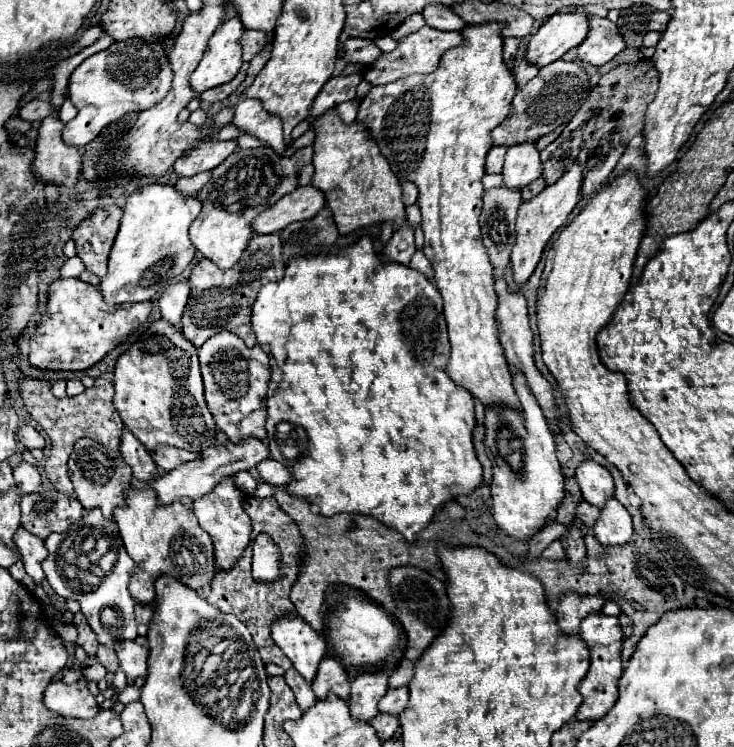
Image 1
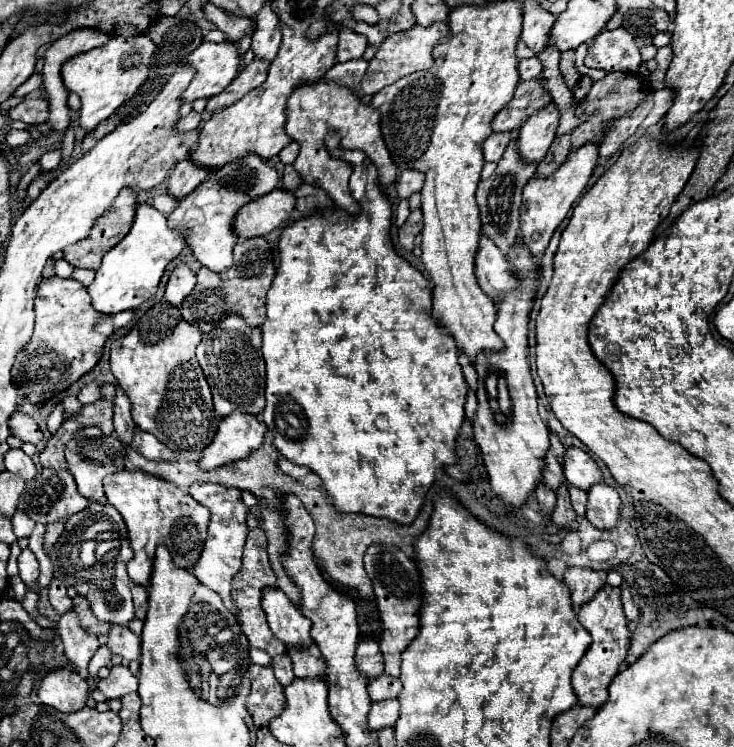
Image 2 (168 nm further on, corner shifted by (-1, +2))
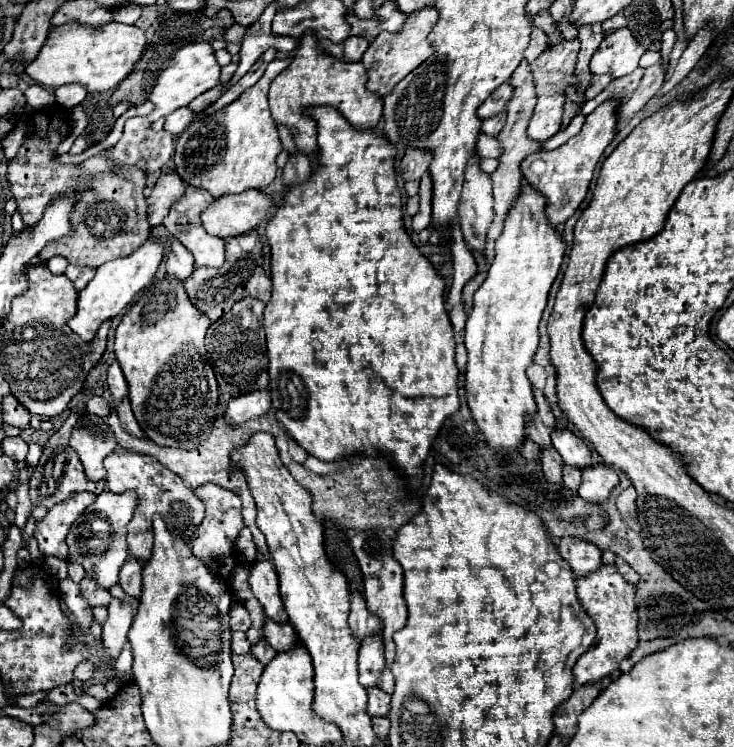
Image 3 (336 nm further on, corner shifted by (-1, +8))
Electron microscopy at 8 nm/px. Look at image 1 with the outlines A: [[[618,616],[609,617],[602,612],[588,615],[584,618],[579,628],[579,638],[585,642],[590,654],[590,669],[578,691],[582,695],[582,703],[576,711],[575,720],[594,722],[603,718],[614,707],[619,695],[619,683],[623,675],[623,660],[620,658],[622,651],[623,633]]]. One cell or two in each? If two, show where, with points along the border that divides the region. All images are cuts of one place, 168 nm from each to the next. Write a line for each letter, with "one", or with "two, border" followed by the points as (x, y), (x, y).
A: one

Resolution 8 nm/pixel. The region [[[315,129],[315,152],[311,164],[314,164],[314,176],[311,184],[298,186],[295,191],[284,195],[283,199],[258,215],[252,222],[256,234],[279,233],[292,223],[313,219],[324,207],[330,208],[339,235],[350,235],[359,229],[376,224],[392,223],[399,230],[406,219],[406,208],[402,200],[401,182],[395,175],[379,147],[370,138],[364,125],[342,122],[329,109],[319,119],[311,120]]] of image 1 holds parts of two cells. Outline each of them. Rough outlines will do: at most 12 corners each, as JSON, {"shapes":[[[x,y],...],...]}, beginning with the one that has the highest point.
{"shapes":[[[329,109],[311,185],[339,235],[406,219],[401,182],[364,125]],[[298,186],[260,213],[256,234],[279,233],[327,207],[324,191]]]}

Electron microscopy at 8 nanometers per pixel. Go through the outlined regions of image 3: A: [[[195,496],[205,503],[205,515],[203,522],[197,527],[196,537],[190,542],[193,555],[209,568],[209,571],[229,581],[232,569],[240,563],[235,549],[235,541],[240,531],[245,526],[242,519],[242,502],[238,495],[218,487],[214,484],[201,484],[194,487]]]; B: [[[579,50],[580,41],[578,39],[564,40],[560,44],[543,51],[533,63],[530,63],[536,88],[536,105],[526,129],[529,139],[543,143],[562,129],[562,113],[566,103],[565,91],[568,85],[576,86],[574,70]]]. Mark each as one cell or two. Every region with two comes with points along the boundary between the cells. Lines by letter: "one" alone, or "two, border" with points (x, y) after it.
A: one
B: one

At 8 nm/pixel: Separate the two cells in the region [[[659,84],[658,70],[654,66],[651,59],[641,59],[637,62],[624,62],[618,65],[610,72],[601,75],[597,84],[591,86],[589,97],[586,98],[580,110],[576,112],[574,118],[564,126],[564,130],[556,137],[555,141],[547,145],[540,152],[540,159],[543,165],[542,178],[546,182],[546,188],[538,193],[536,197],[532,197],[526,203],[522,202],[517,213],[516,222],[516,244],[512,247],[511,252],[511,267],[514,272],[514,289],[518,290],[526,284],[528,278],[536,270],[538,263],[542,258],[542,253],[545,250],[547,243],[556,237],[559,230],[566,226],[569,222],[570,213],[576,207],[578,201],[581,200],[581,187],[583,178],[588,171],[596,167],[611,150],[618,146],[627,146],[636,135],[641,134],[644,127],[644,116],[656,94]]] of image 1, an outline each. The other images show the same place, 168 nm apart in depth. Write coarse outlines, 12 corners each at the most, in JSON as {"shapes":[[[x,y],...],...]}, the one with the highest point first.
{"shapes":[[[651,59],[624,62],[591,86],[540,152],[551,186],[583,174],[644,127],[656,94]],[[569,167],[520,205],[511,267],[526,284],[569,222],[585,176]]]}

